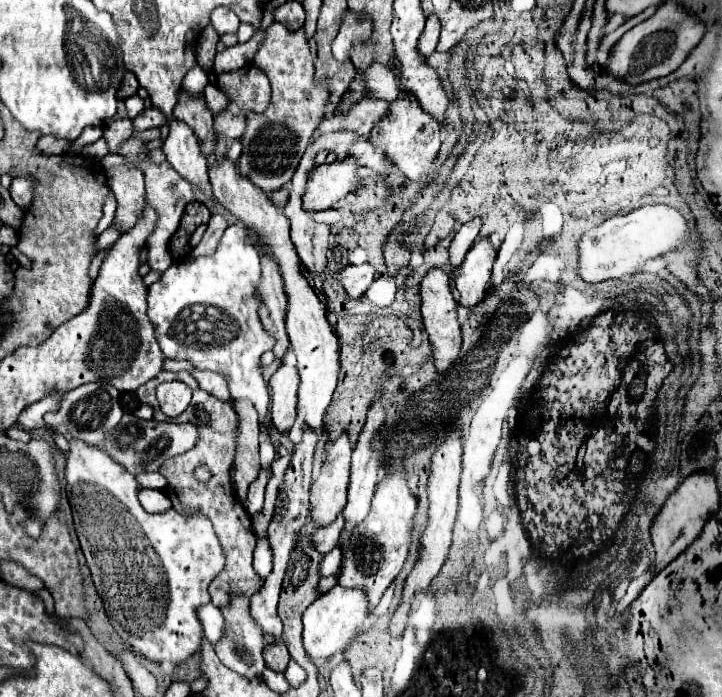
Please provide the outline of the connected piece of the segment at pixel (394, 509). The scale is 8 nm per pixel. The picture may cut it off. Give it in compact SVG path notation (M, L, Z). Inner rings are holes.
M390 464L372 498L370 514L358 526L354 526L350 542L344 546L344 566L338 580L340 586L364 586L374 606L380 602L380 596L390 586L390 582L400 574L410 550L410 530L412 518L416 514L416 498L408 488L406 476L408 472L404 466Z

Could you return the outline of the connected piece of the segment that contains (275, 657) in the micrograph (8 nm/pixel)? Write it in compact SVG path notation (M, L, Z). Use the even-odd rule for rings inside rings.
M278 640L276 644L266 644L264 646L264 662L266 668L274 670L274 672L284 672L288 666L290 654L286 650L286 644L282 640Z

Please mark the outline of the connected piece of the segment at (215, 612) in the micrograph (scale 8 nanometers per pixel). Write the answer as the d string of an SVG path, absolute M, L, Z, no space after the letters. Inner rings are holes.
M206 604L200 608L200 622L204 626L204 634L210 644L216 644L226 634L224 616L214 604Z

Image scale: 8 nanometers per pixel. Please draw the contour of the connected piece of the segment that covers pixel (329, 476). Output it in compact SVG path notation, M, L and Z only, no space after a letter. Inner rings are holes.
M342 432L328 448L328 458L322 464L320 476L310 488L310 514L318 526L328 526L346 506L350 456L352 442L348 432Z

